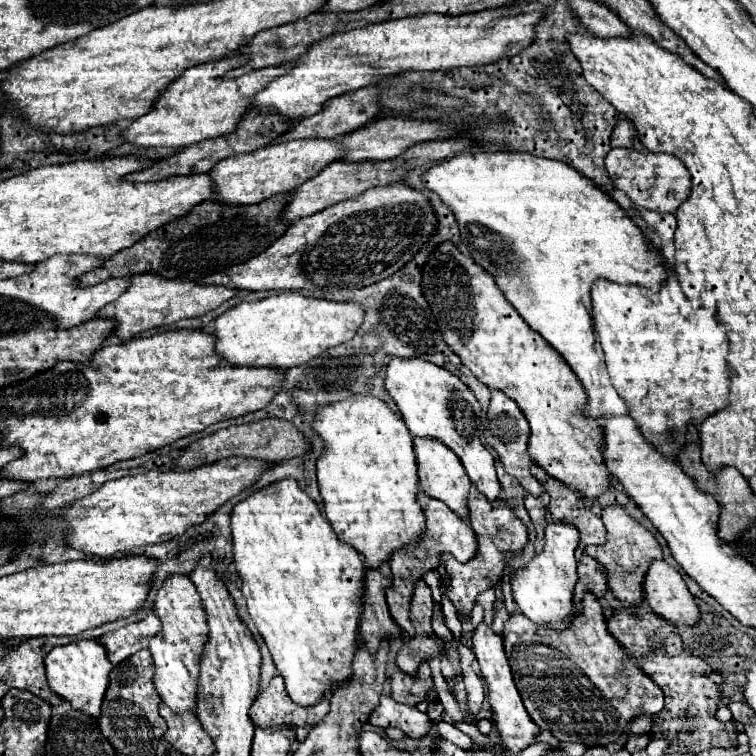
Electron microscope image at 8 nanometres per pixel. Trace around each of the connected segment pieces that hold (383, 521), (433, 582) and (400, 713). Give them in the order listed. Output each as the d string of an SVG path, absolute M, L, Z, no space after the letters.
M356 394L332 406L320 406L312 426L326 442L326 450L316 464L316 472L328 522L342 542L350 544L358 554L362 554L366 568L376 570L382 562L388 562L396 550L416 544L426 530L426 516L416 500L420 486L412 436L406 424L390 410L390 406L370 394Z
M436 571L427 572L423 576L423 580L430 587L433 600L441 604L441 590L440 590L440 574Z
M382 696L380 706L370 714L370 724L380 728L396 726L410 738L424 738L434 726L428 714L406 704L398 704L388 696Z

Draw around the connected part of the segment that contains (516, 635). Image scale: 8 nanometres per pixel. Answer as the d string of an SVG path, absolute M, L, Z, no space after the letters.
M590 592L584 596L584 610L582 614L574 616L574 624L570 624L564 632L546 630L538 624L532 624L522 612L510 616L504 626L504 650L506 658L512 668L514 682L520 690L522 702L540 730L552 732L560 742L578 742L586 748L598 746L598 736L604 734L622 734L626 724L638 714L658 714L664 708L664 694L662 690L646 676L634 662L626 660L626 650L614 640L612 634L606 630L604 610L598 598Z

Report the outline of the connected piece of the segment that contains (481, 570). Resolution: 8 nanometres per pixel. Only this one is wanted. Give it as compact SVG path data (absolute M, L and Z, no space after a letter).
M476 486L470 488L470 500L468 500L468 508L470 508L470 522L472 528L476 532L478 538L478 552L476 556L466 562L466 564L456 564L454 556L444 556L442 554L442 562L446 566L448 572L448 590L446 590L446 598L452 600L452 604L456 606L456 614L460 618L466 618L474 604L476 604L476 596L488 588L494 588L496 584L502 582L502 574L504 574L504 566L506 566L506 554L512 552L522 552L526 542L528 542L528 530L526 526L514 516L514 512L506 506L506 502L496 500L496 502L488 502Z

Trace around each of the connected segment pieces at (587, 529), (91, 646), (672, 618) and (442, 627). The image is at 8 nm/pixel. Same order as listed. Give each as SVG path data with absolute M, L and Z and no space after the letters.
M536 464L532 466L532 476L538 482L542 482L542 486L546 488L546 492L550 494L548 512L550 512L552 522L566 522L566 524L574 524L574 528L578 528L578 532L580 532L578 554L582 554L586 546L604 544L604 540L606 540L606 528L604 528L602 520L598 516L594 516L584 506L584 500L578 496L578 492L570 490L568 486L564 486L558 480L550 478Z
M74 640L66 646L56 646L46 656L46 676L50 688L64 700L72 704L72 708L90 714L92 718L100 716L100 704L102 696L106 694L108 674L112 670L112 664L106 656L106 650L96 640Z
M654 560L644 580L644 598L652 612L674 626L696 626L700 610L680 572L664 560Z
M434 604L434 618L432 618L432 626L434 626L434 632L444 640L444 642L452 642L454 636L452 632L446 628L446 622L444 622L444 616L442 616L442 610L438 604Z

